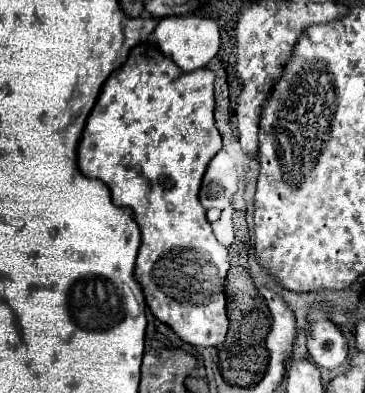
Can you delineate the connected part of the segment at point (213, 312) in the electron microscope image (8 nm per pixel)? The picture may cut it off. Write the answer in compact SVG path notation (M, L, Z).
M141 43L137 45L127 63L117 69L109 79L107 83L103 85L103 91L97 99L97 105L93 107L89 119L87 119L87 125L85 125L85 131L83 131L83 137L79 141L79 169L83 175L91 177L91 179L99 179L103 181L109 189L111 189L111 197L113 197L113 203L119 205L119 207L129 207L133 209L133 217L141 229L141 247L139 247L139 253L137 253L137 261L135 261L135 279L137 283L141 283L141 289L143 289L143 295L145 295L145 303L147 307L151 309L151 313L165 325L169 325L179 339L183 339L185 343L189 345L195 345L195 347L217 347L225 341L225 335L227 335L227 311L225 311L225 277L227 277L227 271L229 271L229 255L227 255L227 247L223 247L221 243L217 243L213 231L211 231L211 223L205 219L205 209L203 205L199 203L199 187L201 187L201 179L205 175L205 169L209 165L209 161L221 151L221 135L215 127L215 119L213 119L213 109L215 109L215 99L213 99L213 81L215 81L215 73L211 69L197 69L197 71L191 71L191 73L183 73L171 59L167 59L157 47L153 45L147 45L147 43Z

